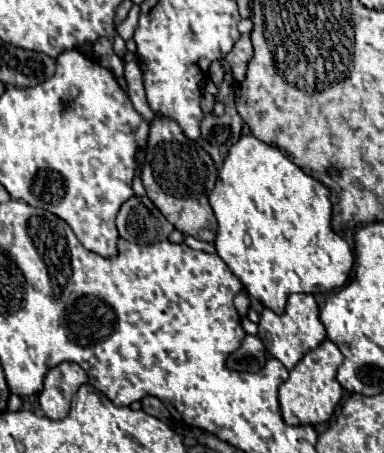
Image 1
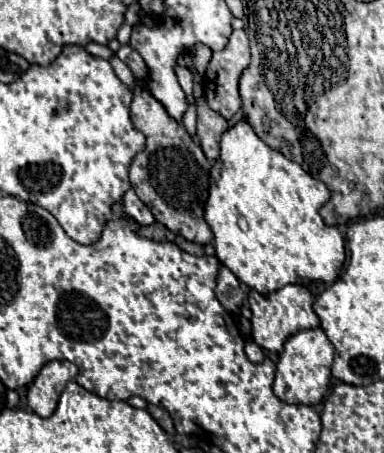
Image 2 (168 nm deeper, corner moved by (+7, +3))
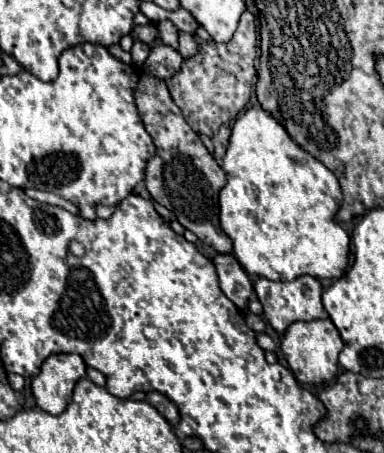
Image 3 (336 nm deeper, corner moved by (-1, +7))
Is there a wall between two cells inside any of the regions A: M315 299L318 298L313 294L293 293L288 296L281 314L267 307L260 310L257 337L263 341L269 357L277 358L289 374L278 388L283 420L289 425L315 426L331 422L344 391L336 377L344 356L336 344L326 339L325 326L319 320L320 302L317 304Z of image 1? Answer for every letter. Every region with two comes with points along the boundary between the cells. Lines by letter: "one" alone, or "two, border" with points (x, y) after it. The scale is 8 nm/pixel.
A: two, border (326, 339), (323, 339), (291, 369), (287, 370)

